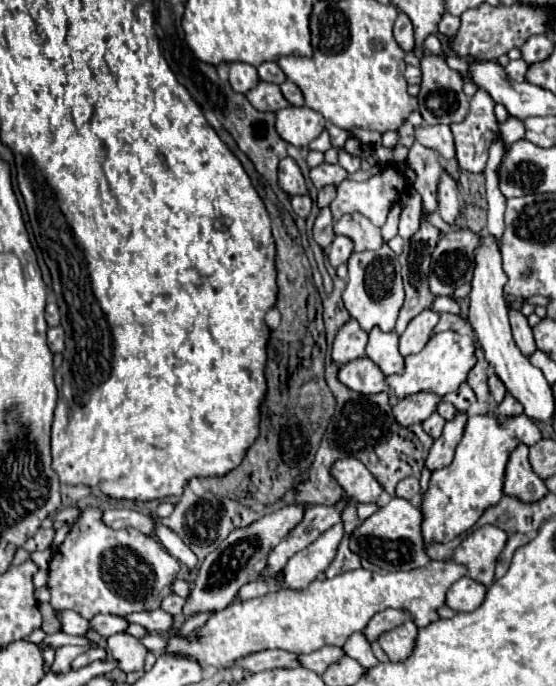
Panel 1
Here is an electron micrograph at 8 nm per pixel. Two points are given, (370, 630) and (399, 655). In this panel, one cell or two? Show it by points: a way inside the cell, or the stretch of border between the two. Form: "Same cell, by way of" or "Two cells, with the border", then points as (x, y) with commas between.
Two cells, with the border (378, 641), (382, 634), (401, 626), (401, 623), (404, 623), (411, 617)

